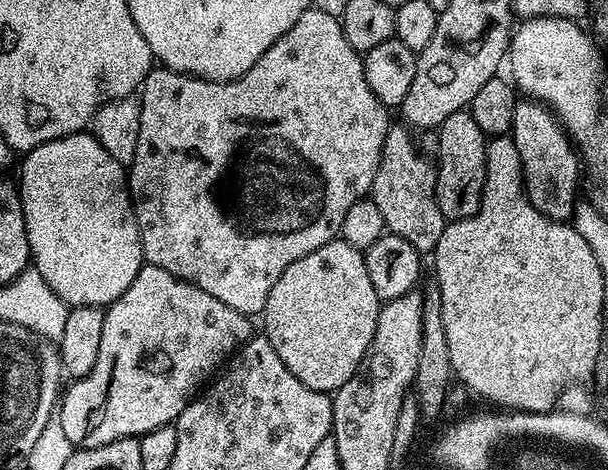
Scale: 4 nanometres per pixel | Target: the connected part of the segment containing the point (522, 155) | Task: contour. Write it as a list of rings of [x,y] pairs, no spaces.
[[[528,97],[522,98],[515,105],[511,134],[515,149],[519,149],[519,161],[523,161],[525,192],[531,205],[549,219],[572,220],[573,205],[579,198],[579,155],[564,127],[558,123],[557,116],[542,104]]]

